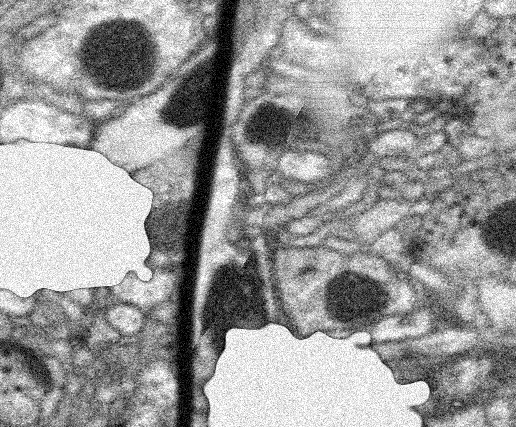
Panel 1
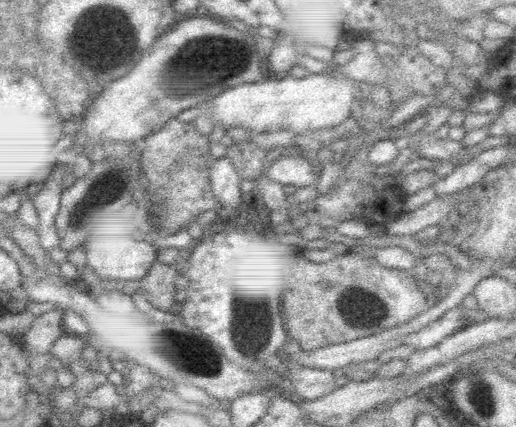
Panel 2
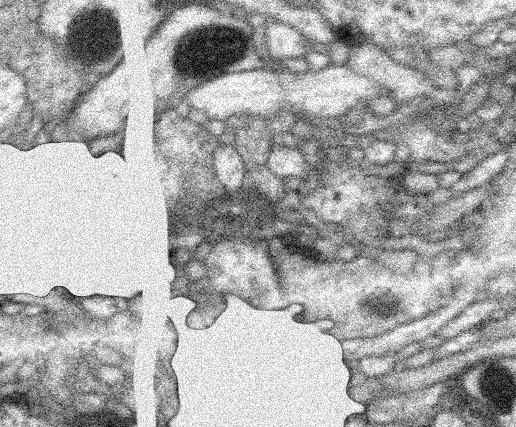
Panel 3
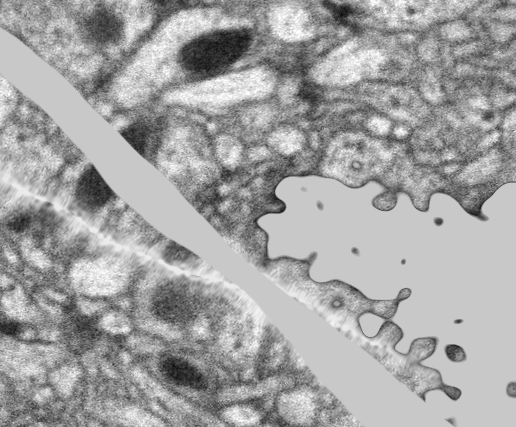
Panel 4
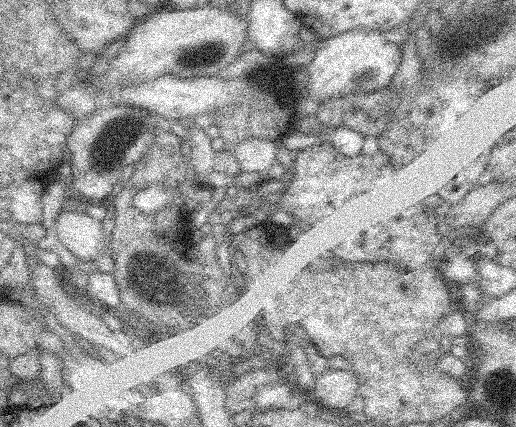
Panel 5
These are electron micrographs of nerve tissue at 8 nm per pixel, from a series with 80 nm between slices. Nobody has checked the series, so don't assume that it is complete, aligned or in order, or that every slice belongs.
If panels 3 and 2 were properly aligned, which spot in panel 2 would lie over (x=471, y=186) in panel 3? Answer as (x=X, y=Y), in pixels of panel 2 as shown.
(x=464, y=180)

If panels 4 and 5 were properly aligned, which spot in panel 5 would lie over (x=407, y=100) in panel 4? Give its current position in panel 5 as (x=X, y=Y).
(x=382, y=113)

